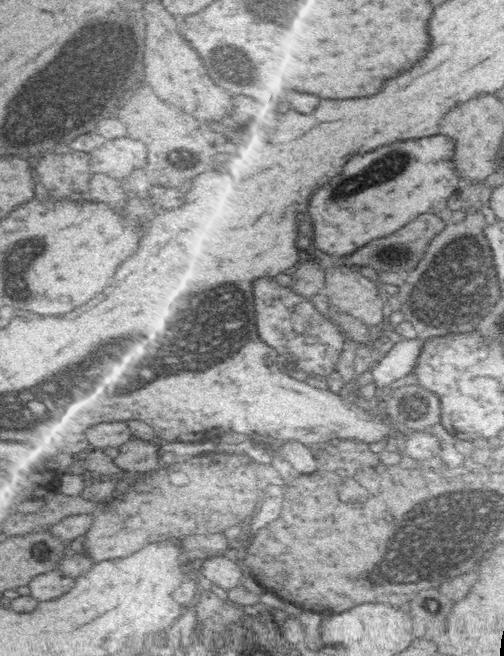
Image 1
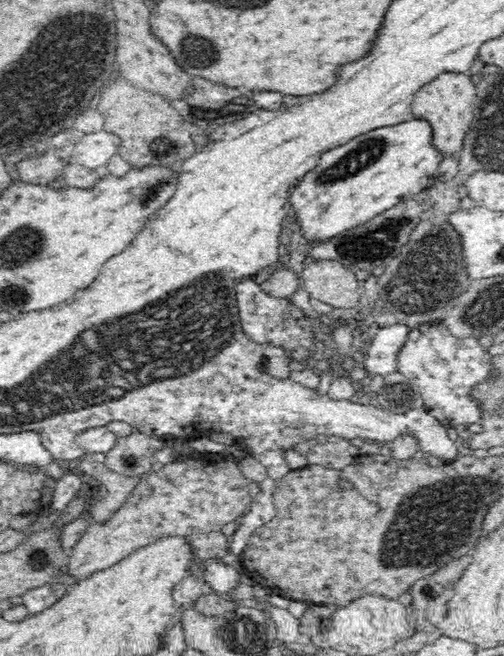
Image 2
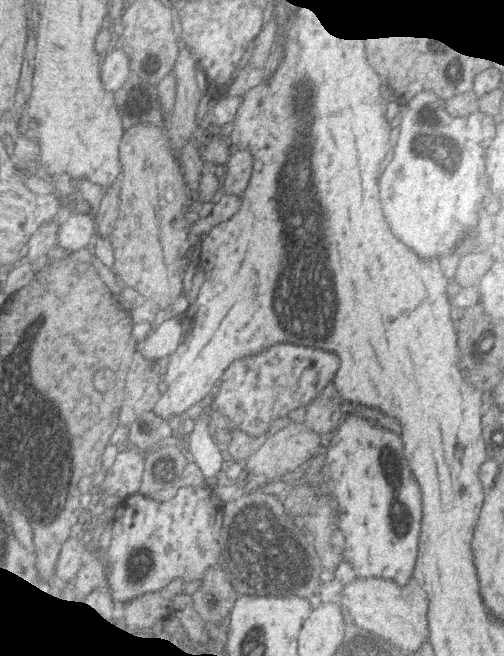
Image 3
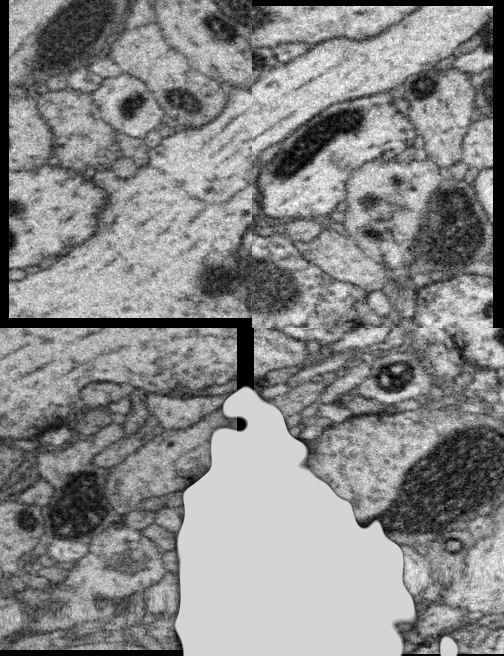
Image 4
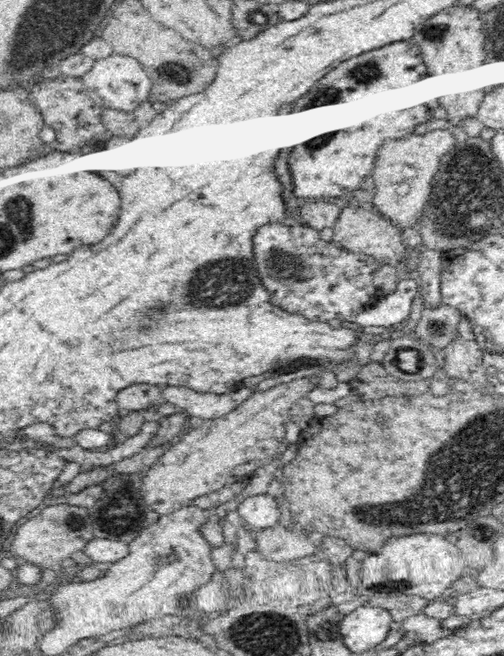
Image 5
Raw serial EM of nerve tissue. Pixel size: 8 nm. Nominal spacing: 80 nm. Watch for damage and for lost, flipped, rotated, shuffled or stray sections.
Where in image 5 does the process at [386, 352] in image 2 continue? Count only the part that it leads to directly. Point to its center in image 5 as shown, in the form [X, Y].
[394, 308]

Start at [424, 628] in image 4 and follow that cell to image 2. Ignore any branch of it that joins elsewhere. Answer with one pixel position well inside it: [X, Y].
[446, 653]

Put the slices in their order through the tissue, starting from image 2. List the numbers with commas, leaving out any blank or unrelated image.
2, 1, 3, 5, 4

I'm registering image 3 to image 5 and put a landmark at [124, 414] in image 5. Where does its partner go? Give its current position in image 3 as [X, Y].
[230, 154]

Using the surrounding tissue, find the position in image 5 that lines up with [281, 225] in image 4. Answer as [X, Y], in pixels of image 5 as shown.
[305, 208]

